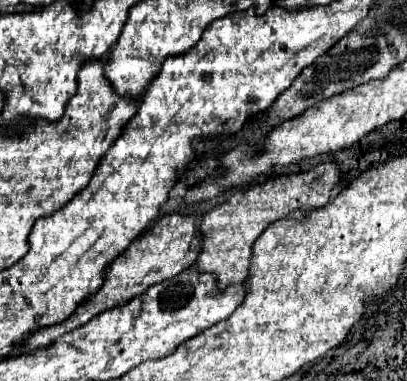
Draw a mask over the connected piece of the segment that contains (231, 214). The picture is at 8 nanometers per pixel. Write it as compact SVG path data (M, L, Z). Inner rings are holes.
M326 162L318 164L310 172L304 174L290 174L290 176L278 176L272 180L266 180L262 184L250 186L248 190L238 190L230 196L228 202L212 208L200 222L198 230L202 234L202 248L200 254L192 266L192 270L200 274L212 274L216 276L218 290L224 290L226 286L234 282L242 282L248 276L248 264L250 264L250 250L256 238L276 220L282 220L290 216L296 210L312 212L314 208L320 208L328 204L332 188L340 180L340 170L336 164Z

